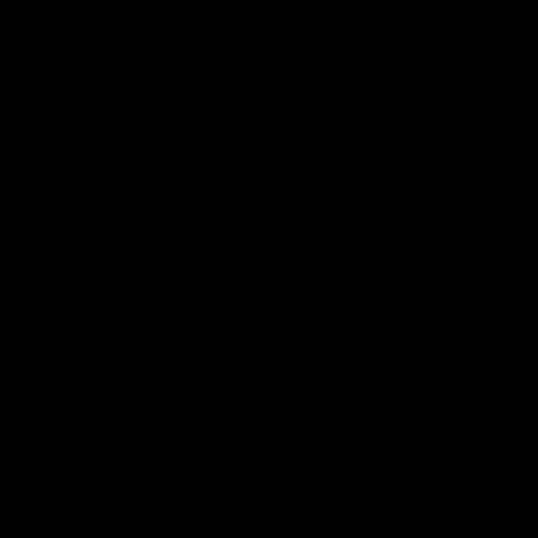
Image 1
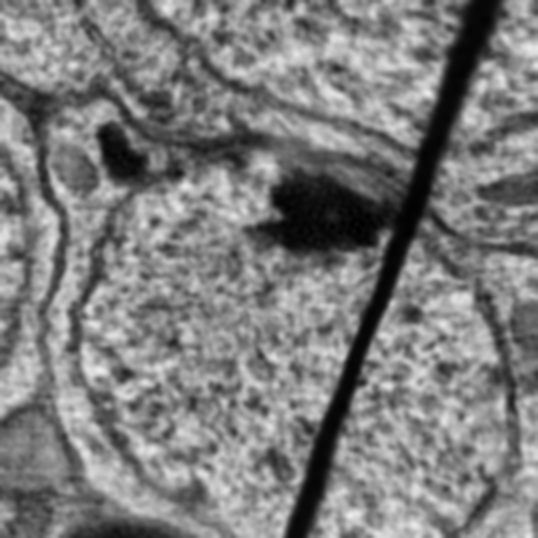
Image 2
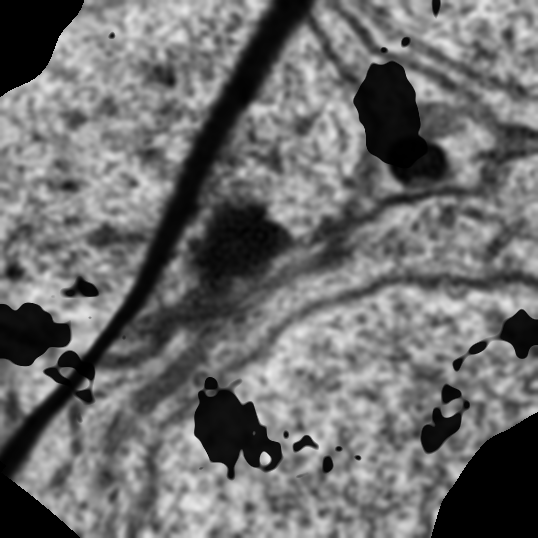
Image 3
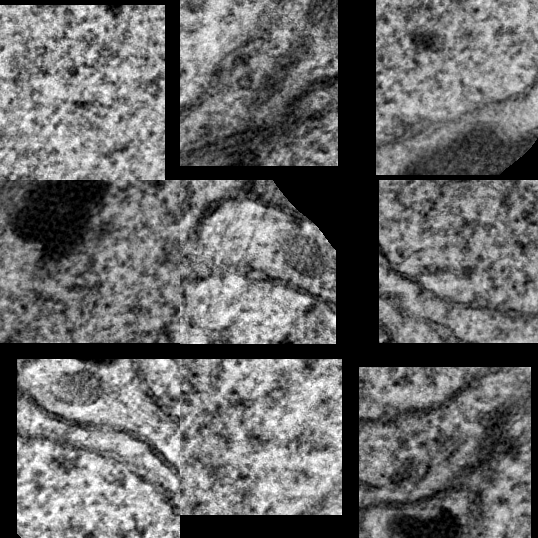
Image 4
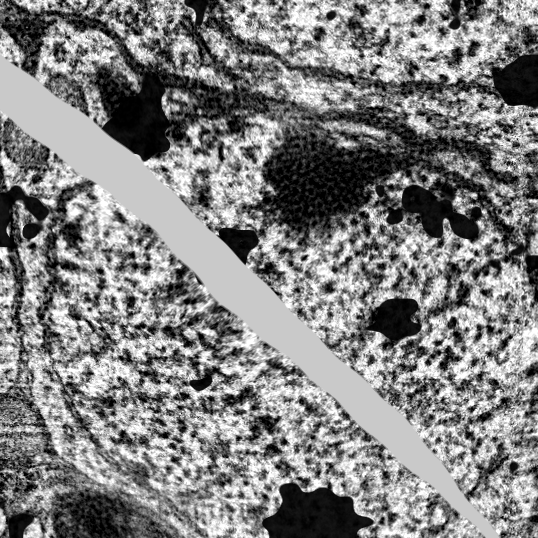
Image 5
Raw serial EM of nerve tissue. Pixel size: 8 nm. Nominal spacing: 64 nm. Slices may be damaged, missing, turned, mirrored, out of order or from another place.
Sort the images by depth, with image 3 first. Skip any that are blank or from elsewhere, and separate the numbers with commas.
3, 4, 2, 5

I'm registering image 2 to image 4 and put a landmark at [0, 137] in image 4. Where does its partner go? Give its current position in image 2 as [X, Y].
[313, 374]

